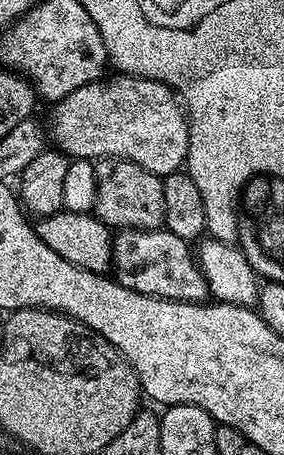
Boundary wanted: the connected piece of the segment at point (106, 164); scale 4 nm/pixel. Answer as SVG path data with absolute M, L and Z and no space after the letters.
M102 157L97 167L97 208L95 215L110 230L159 229L164 226L163 180L130 161L118 157Z

